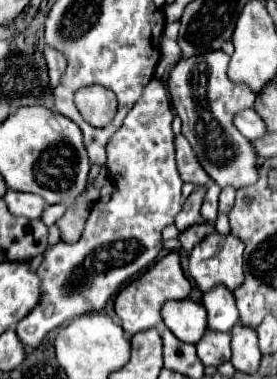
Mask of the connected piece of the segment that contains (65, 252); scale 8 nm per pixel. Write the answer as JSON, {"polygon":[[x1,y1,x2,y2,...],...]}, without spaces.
{"polygon":[[153,79,145,87,141,99,133,105,133,109,127,113,123,125,117,129,117,133,109,139,107,143,107,171,111,181,115,183,115,193,111,195,111,201,105,205,97,205,91,211,91,217,85,225,85,231,81,239,73,245,57,243,53,245,47,253,43,263,39,265,37,273,43,281,43,297,35,309,23,317,17,325,17,335,23,343,29,347,37,347,43,337,59,327,65,321,71,321,79,315,91,313,91,311,101,311,109,297,113,297,133,275,143,273,147,267,151,267,161,251,161,231,163,227,171,225,175,215,181,209,181,177,177,173,175,165,175,137,171,133,171,105,169,105,169,95,167,87,163,81]]}

